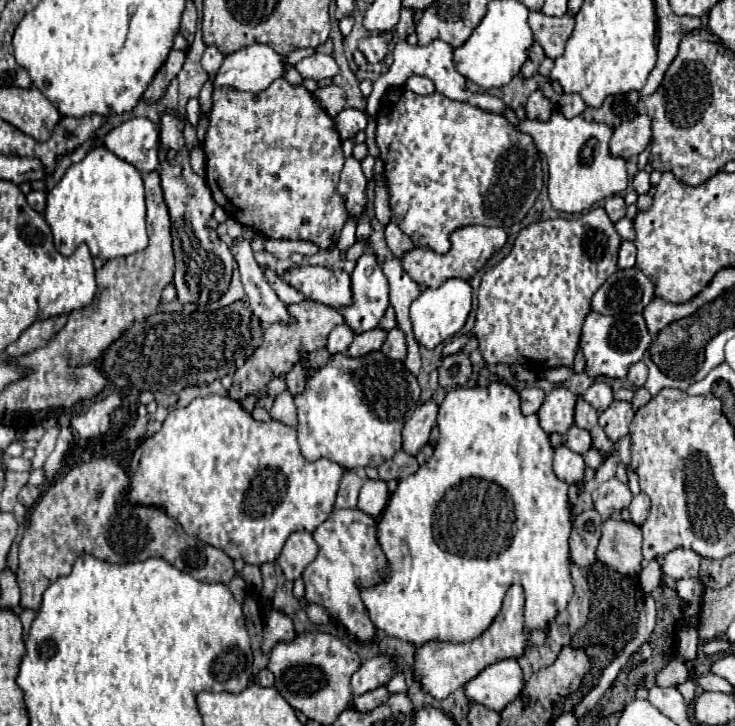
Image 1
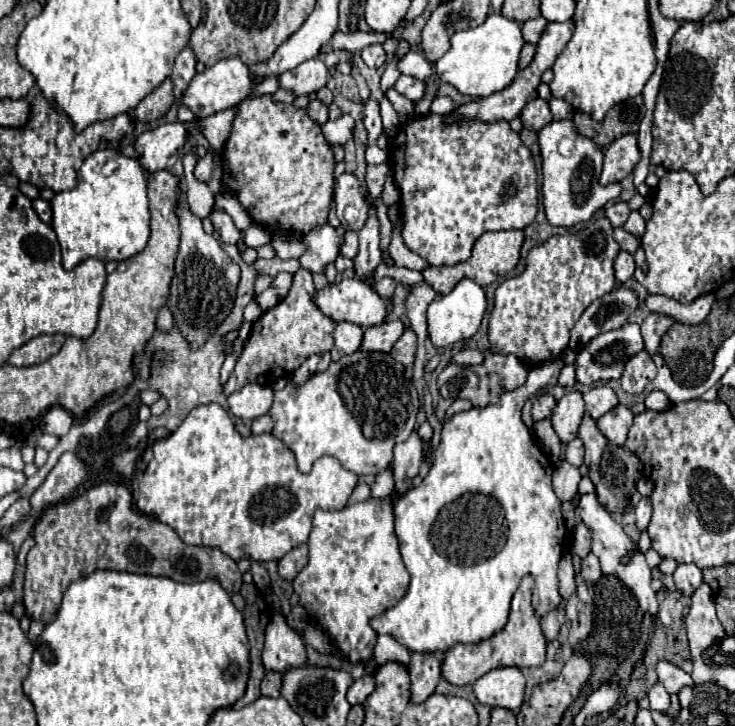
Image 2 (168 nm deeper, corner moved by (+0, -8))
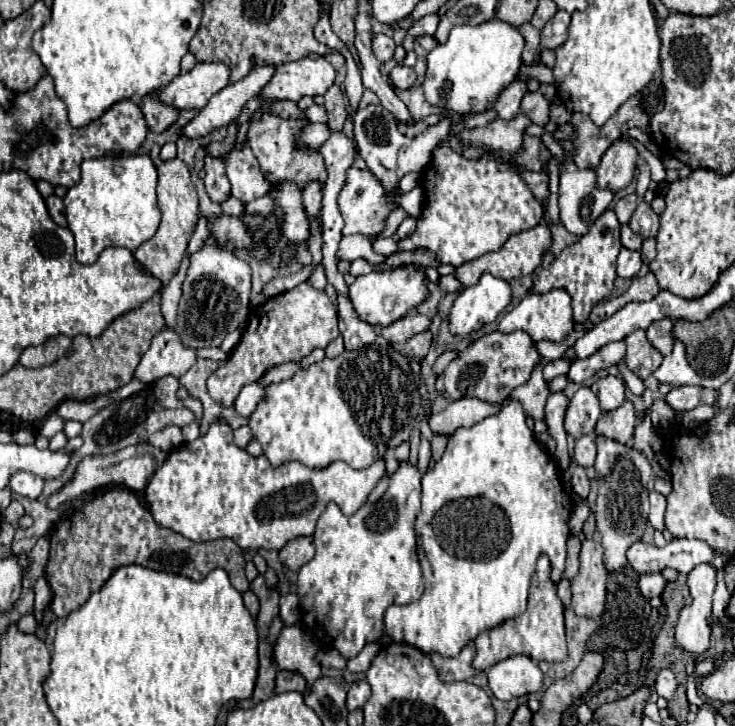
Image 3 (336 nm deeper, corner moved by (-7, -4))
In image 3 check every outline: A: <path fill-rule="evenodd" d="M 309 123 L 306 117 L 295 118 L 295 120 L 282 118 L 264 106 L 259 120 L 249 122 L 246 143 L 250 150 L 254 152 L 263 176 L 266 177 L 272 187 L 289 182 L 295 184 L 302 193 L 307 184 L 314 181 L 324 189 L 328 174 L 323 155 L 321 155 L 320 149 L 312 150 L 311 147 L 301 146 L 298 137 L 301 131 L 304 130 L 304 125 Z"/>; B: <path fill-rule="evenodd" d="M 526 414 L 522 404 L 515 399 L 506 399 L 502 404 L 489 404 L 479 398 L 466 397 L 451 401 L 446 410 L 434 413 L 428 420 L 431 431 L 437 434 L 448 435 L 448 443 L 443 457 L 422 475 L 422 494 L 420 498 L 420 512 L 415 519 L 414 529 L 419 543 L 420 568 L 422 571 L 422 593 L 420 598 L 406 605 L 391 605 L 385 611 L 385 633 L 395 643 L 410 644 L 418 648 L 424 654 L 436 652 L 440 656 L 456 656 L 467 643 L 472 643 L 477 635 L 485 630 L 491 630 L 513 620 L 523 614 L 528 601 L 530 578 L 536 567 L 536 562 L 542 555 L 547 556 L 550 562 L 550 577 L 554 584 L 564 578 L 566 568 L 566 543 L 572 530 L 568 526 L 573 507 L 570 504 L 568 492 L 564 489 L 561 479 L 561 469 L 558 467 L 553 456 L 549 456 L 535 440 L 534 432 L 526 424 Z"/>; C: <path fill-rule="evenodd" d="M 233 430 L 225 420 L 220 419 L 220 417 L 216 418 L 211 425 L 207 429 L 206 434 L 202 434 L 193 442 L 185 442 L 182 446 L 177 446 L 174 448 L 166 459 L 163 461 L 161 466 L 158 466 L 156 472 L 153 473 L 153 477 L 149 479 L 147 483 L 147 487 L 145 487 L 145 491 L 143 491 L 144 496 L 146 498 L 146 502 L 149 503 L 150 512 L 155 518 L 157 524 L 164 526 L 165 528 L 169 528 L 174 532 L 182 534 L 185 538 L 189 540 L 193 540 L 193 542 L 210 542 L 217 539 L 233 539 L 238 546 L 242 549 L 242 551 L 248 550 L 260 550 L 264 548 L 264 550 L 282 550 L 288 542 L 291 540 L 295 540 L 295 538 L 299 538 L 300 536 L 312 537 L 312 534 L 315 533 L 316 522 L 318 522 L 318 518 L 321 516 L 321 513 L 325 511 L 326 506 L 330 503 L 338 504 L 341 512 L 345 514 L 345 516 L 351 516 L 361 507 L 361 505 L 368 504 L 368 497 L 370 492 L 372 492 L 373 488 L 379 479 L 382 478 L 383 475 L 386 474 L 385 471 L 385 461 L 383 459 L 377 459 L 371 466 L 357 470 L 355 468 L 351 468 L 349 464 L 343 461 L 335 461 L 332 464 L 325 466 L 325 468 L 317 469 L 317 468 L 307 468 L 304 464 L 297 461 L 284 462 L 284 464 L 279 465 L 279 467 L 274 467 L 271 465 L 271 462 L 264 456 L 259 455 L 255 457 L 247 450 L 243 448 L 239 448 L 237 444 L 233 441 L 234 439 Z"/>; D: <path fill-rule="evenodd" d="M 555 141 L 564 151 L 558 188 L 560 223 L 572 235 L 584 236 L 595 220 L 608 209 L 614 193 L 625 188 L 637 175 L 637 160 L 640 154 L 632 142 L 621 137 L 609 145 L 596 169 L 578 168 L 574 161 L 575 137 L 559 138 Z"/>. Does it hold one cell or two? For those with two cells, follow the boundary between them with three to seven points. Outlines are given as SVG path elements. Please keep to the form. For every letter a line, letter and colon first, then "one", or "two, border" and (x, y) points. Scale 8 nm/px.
A: one
B: two, border (502, 404), (494, 413), (483, 417), (470, 426), (459, 426), (448, 435)
C: one
D: two, border (596, 169), (596, 184), (602, 188), (609, 188), (613, 193)

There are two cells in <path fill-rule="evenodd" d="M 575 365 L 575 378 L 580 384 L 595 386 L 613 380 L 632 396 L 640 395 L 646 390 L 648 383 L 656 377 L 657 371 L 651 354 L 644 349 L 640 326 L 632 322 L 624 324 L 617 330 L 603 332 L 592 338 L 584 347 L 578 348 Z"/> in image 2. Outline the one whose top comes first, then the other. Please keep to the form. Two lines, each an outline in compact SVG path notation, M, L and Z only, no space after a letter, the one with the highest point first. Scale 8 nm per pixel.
M628 322L617 330L603 332L603 334L592 338L584 347L578 348L575 378L580 384L592 386L609 383L612 380L618 382L626 362L642 349L644 349L644 341L637 323Z
M642 349L626 362L617 383L627 394L640 395L647 389L648 383L654 380L656 371L651 354L646 349Z

